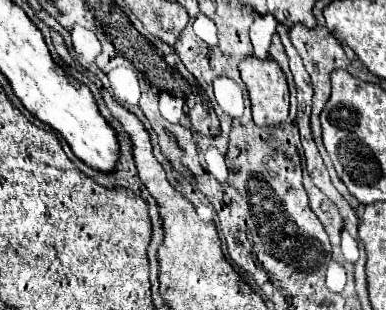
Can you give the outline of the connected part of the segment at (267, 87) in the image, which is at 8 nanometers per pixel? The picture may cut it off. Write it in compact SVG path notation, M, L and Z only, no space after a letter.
M248 55L244 57L244 61L240 61L240 75L248 87L248 95L252 101L252 115L254 115L256 125L272 127L272 125L284 123L288 117L288 83L280 65L272 57L258 59L256 55Z

